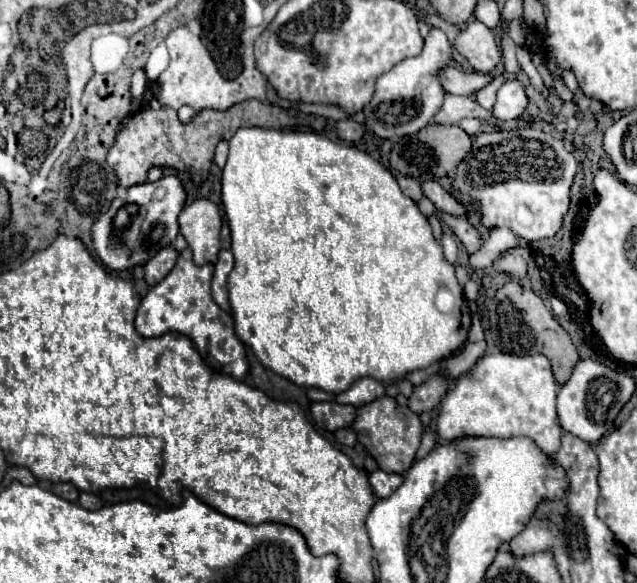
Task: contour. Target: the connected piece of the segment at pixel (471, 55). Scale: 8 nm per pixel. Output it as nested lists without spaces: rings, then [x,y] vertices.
[[[479,20],[469,22],[461,30],[455,46],[477,72],[493,72],[503,56],[495,34]]]

